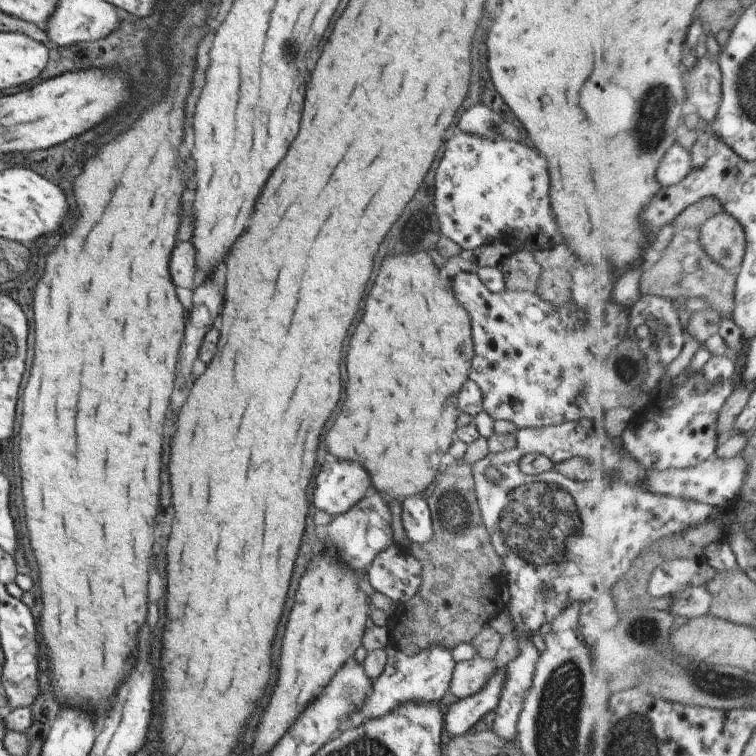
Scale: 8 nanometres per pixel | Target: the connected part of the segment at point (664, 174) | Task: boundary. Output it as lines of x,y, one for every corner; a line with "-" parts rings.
677,143
664,158
659,169
659,180
662,187
670,187
683,182
692,172
693,156
690,149

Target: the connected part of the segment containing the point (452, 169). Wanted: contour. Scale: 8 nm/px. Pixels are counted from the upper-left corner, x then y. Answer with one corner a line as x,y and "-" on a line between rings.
456,128
454,136
446,142
446,150
436,170
436,212
438,212
438,226
441,237
450,238
464,250
475,250
480,246
494,241
508,242
514,250
535,252
550,248
550,244
562,244
562,234
554,222
550,210
550,178
546,158
536,150
510,142
497,135
470,136

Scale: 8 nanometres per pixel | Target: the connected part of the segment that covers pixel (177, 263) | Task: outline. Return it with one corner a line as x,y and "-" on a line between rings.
178,242
170,256
170,274
176,288
194,290
196,288
196,266
194,266
194,246
188,242

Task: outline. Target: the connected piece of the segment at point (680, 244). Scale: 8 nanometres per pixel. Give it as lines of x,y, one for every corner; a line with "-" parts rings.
700,227
676,229
670,248
657,255
646,269
640,280
640,292
642,296
653,295
670,300
679,297
705,299
706,304
723,319
724,316
734,316
738,277
738,272
726,270
708,255
700,242

